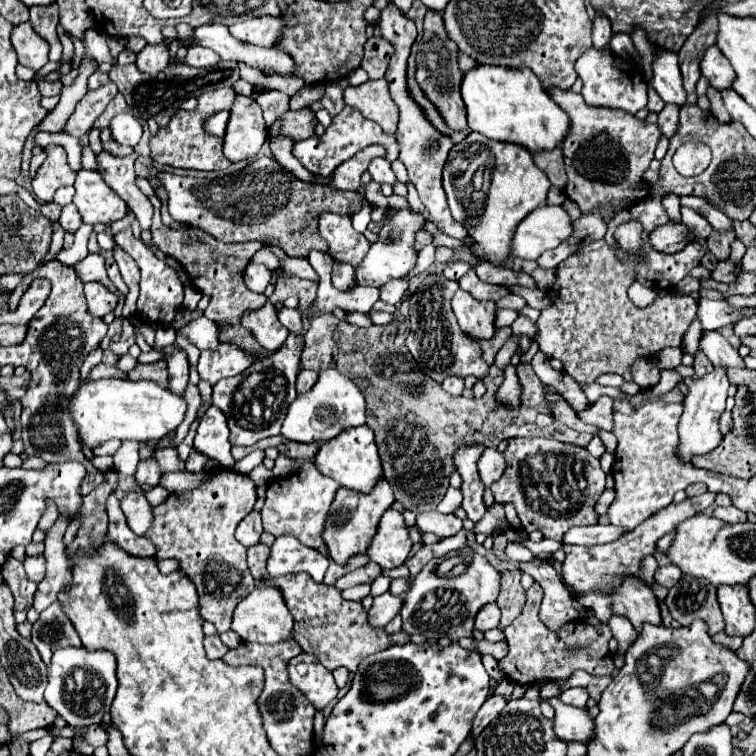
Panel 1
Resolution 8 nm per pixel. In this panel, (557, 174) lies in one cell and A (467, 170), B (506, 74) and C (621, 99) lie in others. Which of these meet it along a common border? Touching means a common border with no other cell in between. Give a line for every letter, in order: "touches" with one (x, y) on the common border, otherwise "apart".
A: touches (541, 169)
B: touches (547, 149)
C: apart

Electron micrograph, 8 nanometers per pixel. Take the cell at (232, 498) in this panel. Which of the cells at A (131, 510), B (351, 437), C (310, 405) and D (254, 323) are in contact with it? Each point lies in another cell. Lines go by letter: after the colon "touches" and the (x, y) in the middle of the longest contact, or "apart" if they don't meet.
A: touches (150, 523)
B: apart
C: apart
D: apart

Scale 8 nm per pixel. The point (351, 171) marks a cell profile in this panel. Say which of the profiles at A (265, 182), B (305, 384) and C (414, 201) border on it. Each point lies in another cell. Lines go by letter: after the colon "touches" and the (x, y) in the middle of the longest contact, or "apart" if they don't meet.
A: touches (338, 189)
B: apart
C: apart

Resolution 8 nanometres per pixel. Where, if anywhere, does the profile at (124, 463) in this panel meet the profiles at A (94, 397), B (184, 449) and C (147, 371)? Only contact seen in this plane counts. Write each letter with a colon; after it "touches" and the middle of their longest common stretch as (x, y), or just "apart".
A: touches (132, 440)
B: apart
C: apart

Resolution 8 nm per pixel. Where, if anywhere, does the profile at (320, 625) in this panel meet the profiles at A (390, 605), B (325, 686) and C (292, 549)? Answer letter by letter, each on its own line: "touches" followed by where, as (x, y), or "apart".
A: touches (372, 625)
B: touches (323, 666)
C: touches (297, 572)

